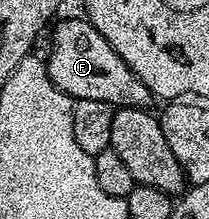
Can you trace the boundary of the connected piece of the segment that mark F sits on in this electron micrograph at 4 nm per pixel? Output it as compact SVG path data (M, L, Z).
M58 19L52 25L53 48L45 61L54 86L76 101L107 102L114 108L145 108L149 103L154 103L153 95L143 82L139 82L137 75L119 58L115 50L111 49L103 34L99 34L99 30L95 30L95 26L88 19L80 19Z

